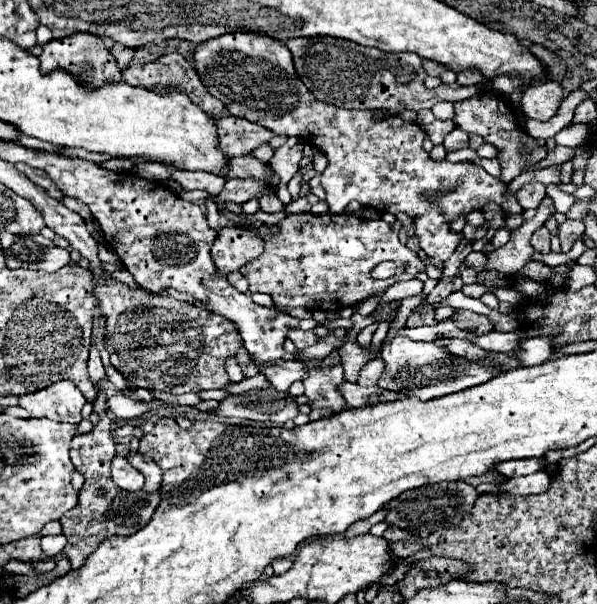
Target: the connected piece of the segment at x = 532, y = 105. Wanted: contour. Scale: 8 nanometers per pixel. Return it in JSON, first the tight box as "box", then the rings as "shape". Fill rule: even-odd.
{"box":[520,81,564,121],"shape":[[[558,81],[536,83],[524,91],[524,97],[520,101],[522,113],[527,118],[546,121],[558,111],[562,95],[564,95],[564,89]]]}

